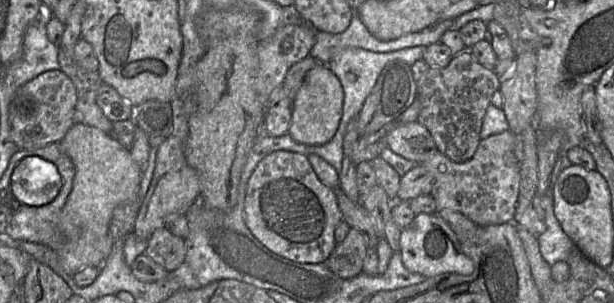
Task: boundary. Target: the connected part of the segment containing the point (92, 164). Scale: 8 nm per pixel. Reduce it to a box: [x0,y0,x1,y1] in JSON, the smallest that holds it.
[57,124,142,275]

